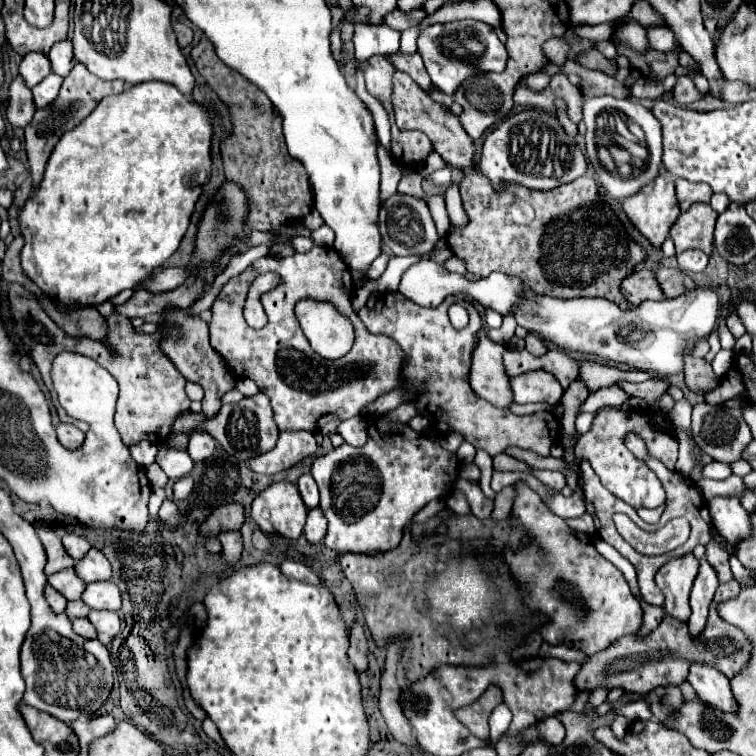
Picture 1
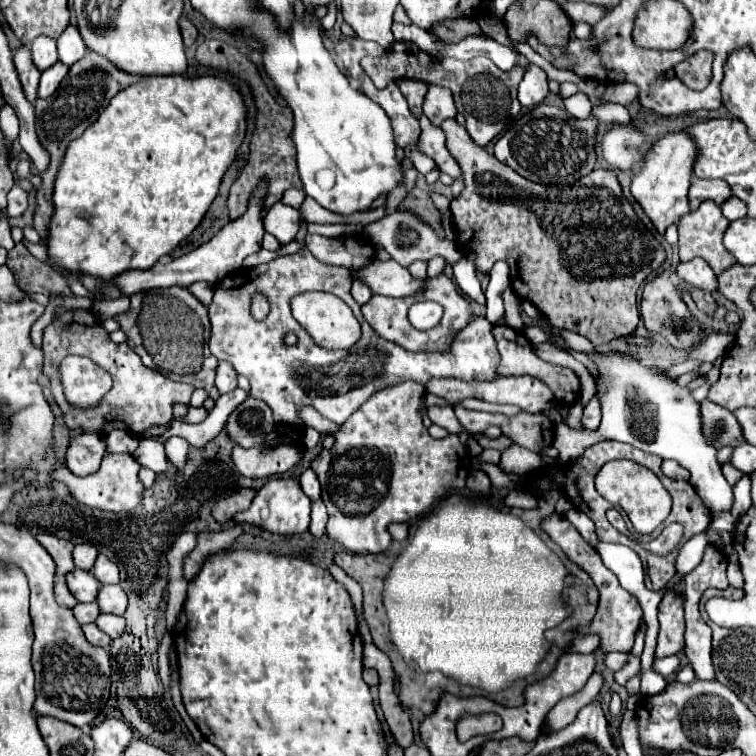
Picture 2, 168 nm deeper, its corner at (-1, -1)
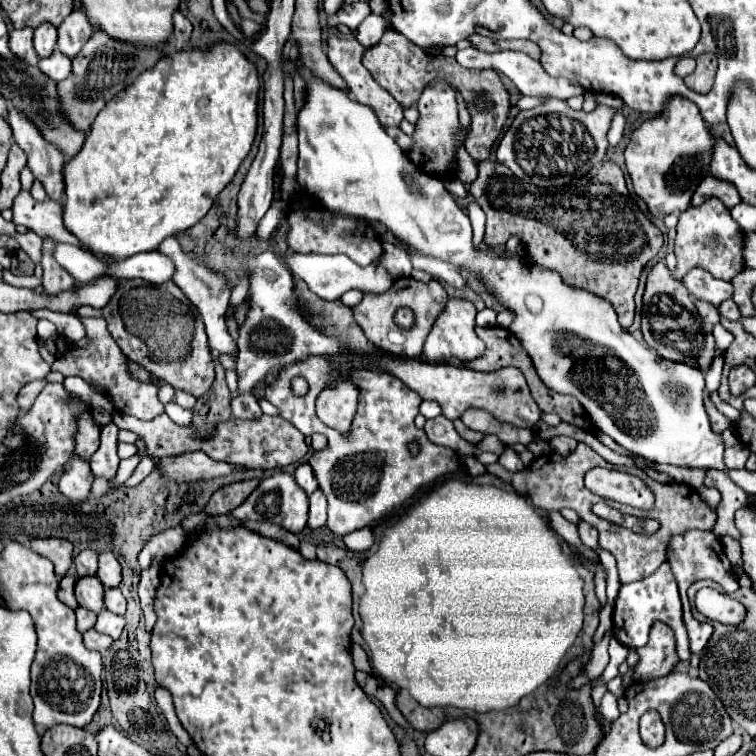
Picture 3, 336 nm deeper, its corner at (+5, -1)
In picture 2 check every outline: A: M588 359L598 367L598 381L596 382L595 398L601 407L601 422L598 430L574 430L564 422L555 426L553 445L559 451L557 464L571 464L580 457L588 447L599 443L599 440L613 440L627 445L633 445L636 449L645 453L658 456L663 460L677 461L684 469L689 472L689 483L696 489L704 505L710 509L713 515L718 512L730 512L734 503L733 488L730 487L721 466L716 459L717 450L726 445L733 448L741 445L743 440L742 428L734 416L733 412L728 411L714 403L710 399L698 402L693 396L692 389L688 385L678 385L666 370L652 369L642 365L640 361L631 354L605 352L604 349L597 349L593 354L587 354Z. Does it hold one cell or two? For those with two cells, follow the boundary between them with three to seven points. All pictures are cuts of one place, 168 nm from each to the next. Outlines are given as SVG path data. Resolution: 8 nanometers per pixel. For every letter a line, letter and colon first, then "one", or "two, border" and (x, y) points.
A: two, border (700, 402), (702, 432), (706, 441), (716, 450)

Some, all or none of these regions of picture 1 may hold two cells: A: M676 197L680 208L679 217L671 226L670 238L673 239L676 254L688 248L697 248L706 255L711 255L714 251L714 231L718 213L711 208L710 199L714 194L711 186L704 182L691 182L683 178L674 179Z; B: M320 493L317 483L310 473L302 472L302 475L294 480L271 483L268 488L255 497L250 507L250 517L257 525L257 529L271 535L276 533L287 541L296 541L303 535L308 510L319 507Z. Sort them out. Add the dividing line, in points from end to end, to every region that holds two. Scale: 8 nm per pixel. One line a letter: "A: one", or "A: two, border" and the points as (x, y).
A: two, border (709, 203), (692, 203), (686, 209), (680, 211)
B: two, border (294, 481), (300, 498), (308, 509)

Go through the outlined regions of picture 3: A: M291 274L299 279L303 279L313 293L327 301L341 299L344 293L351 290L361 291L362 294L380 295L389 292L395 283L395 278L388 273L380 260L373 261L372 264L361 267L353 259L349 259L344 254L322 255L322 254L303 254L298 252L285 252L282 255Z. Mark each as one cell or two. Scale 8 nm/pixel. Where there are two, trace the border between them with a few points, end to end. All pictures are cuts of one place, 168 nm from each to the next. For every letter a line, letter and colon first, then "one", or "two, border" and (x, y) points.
A: one

